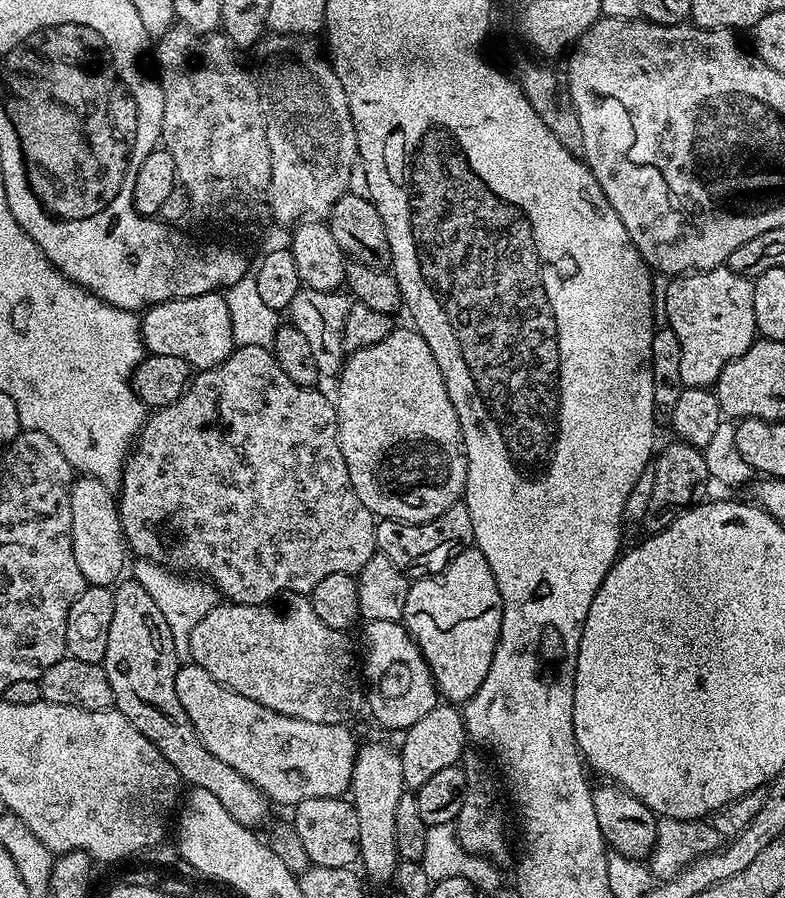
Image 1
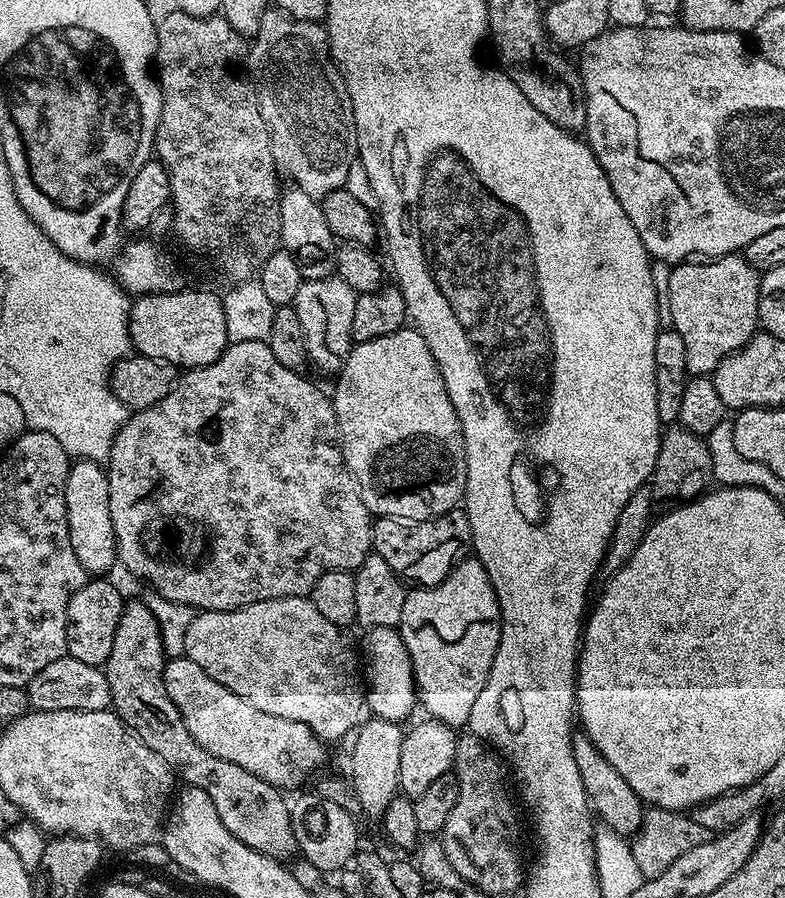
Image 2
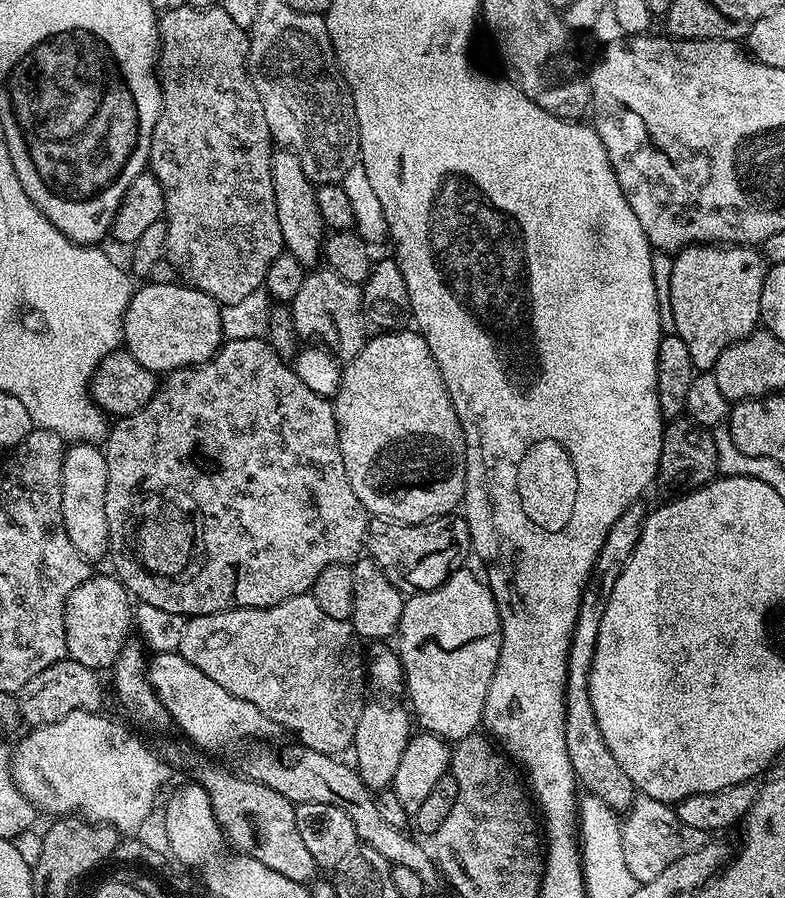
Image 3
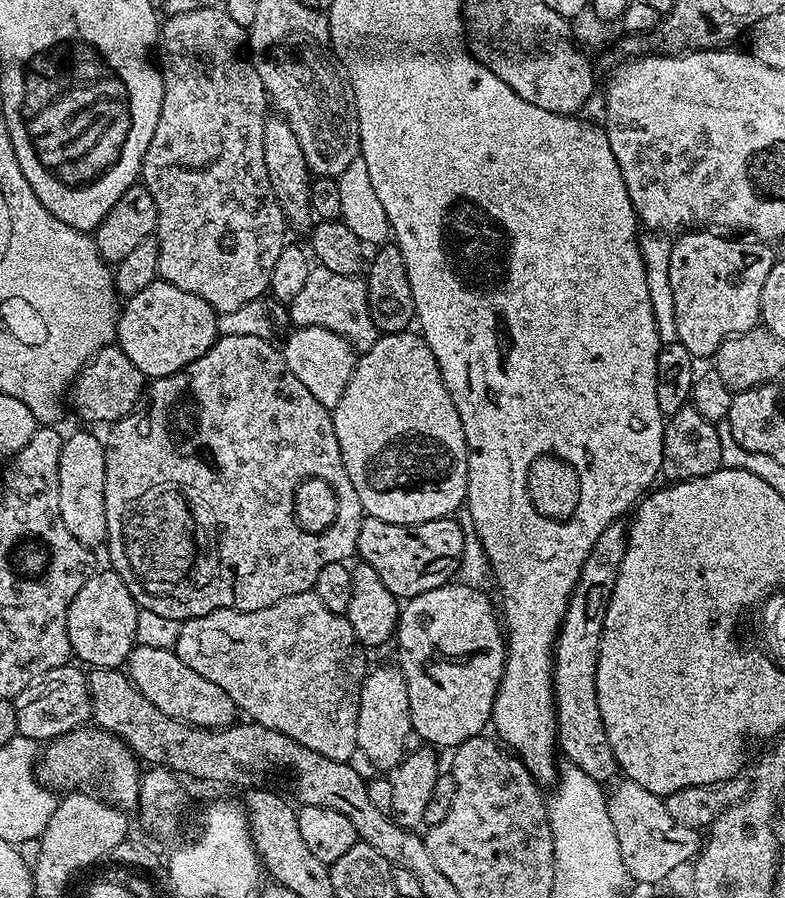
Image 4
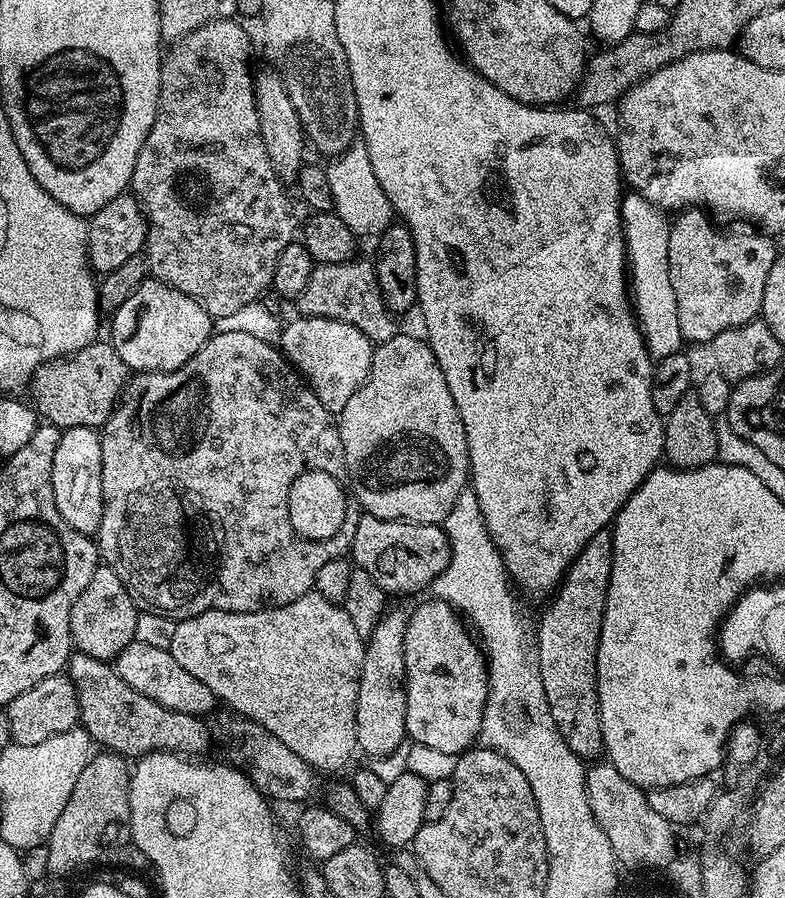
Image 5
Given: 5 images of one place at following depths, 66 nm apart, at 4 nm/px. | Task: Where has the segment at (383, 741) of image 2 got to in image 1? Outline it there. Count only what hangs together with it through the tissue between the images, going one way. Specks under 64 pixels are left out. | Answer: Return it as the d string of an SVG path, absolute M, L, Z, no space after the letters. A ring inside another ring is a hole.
M388 744L359 745L352 783L350 803L358 814L358 838L360 839L359 867L364 867L363 875L372 880L391 881L396 875L398 857L394 842L394 813L398 801L406 795L406 785L402 778L402 762L399 751Z

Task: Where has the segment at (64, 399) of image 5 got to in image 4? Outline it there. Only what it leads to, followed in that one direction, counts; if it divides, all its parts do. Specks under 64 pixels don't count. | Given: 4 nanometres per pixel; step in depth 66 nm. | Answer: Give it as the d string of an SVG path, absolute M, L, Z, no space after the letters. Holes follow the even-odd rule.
M109 346L95 352L91 360L85 364L84 370L77 374L70 388L70 400L72 396L72 404L76 407L78 415L85 416L88 420L101 420L105 426L111 426L122 417L135 412L145 392L146 377L142 374L142 370L138 370L138 366L134 366L134 362L130 362L130 358L126 358L126 354L119 346Z

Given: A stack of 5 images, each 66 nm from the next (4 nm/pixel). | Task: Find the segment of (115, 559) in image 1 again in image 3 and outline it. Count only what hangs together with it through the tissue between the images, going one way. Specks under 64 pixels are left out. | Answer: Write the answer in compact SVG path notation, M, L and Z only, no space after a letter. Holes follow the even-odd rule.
M72 442L65 447L62 462L62 522L66 526L66 534L70 534L70 542L74 542L74 550L82 554L85 560L95 562L109 555L108 523L106 522L106 458L103 451L95 444Z

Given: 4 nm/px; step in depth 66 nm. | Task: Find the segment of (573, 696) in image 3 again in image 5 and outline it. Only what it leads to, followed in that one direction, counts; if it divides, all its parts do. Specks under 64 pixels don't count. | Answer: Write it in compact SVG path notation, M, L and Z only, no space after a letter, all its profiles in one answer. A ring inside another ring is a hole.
M611 531L594 534L551 593L552 601L545 606L540 616L540 629L536 632L534 664L542 678L542 690L546 690L554 726L558 734L562 734L566 746L585 762L599 761L605 755L596 663L613 562Z

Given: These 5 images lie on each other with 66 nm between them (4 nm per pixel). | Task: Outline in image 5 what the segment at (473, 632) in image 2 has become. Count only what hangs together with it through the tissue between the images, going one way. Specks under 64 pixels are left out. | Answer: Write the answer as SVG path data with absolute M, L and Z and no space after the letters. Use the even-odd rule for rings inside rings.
M428 598L425 604L408 612L408 625L404 631L404 679L408 690L406 736L409 741L449 758L459 756L477 743L488 697L488 661L469 627L444 601Z

